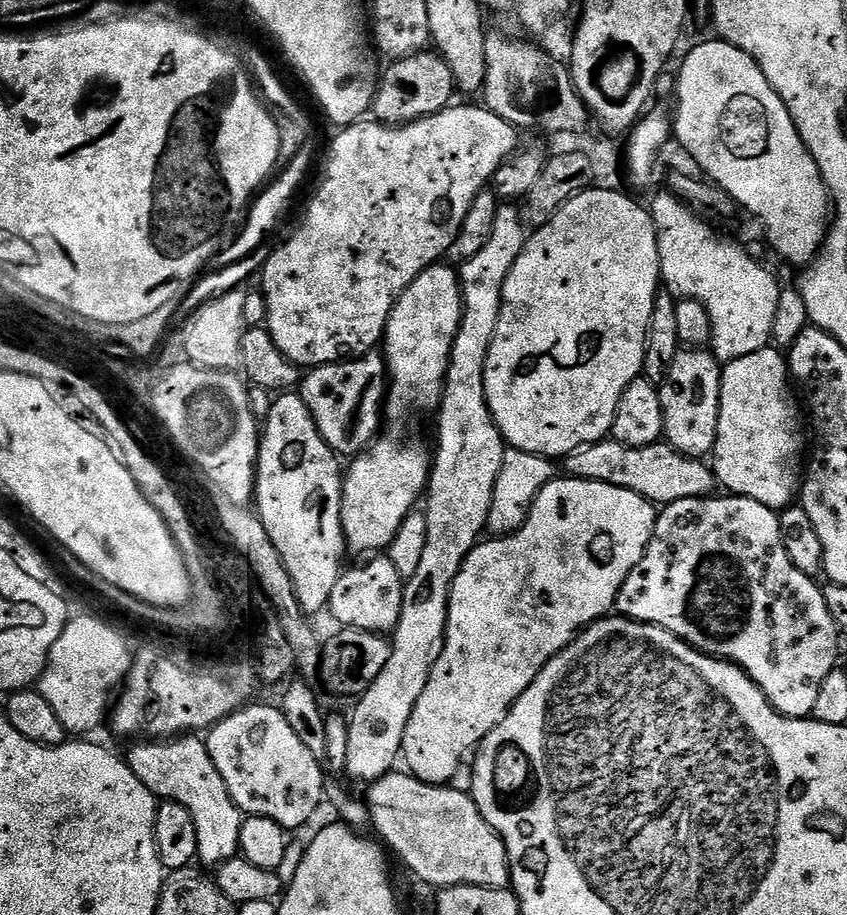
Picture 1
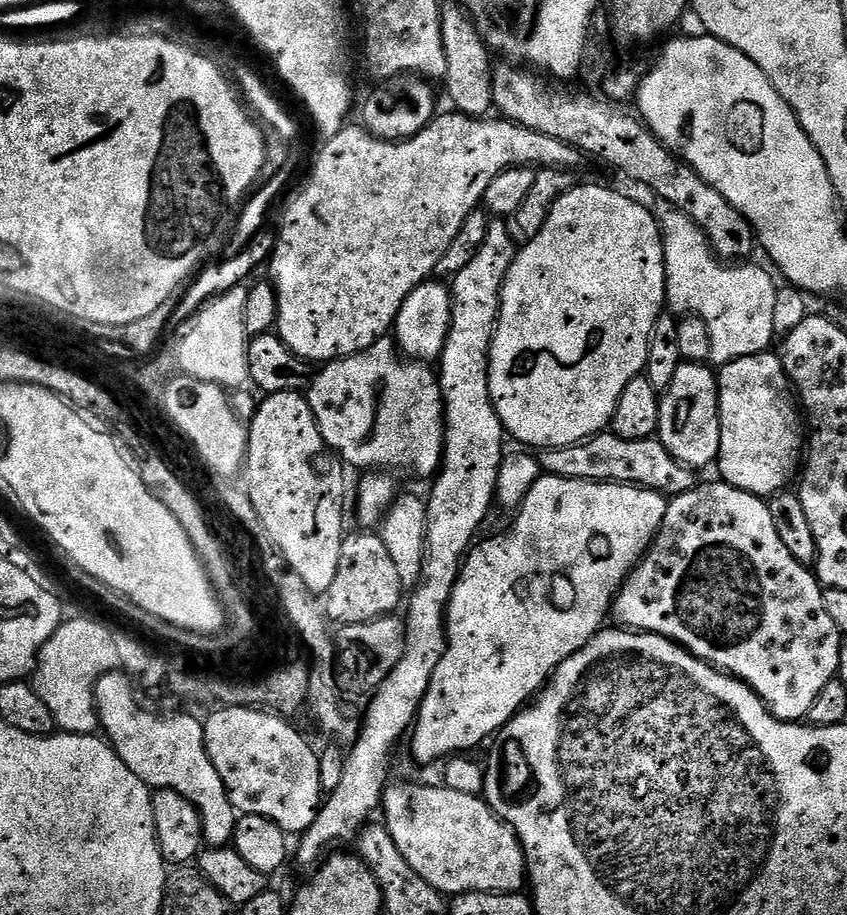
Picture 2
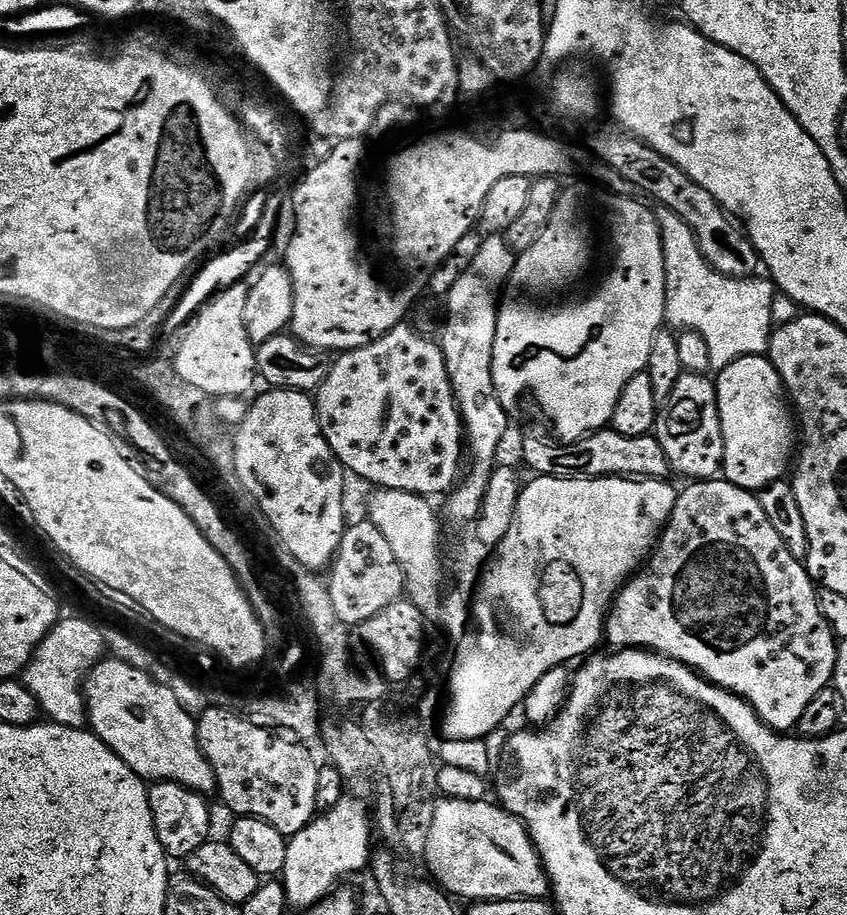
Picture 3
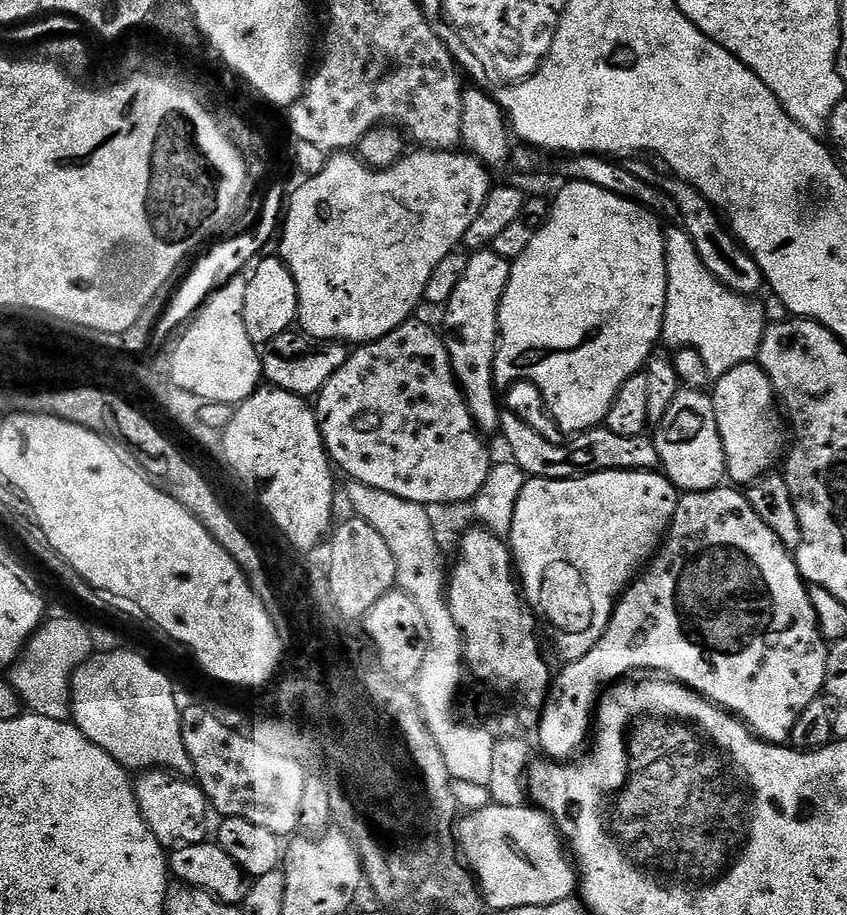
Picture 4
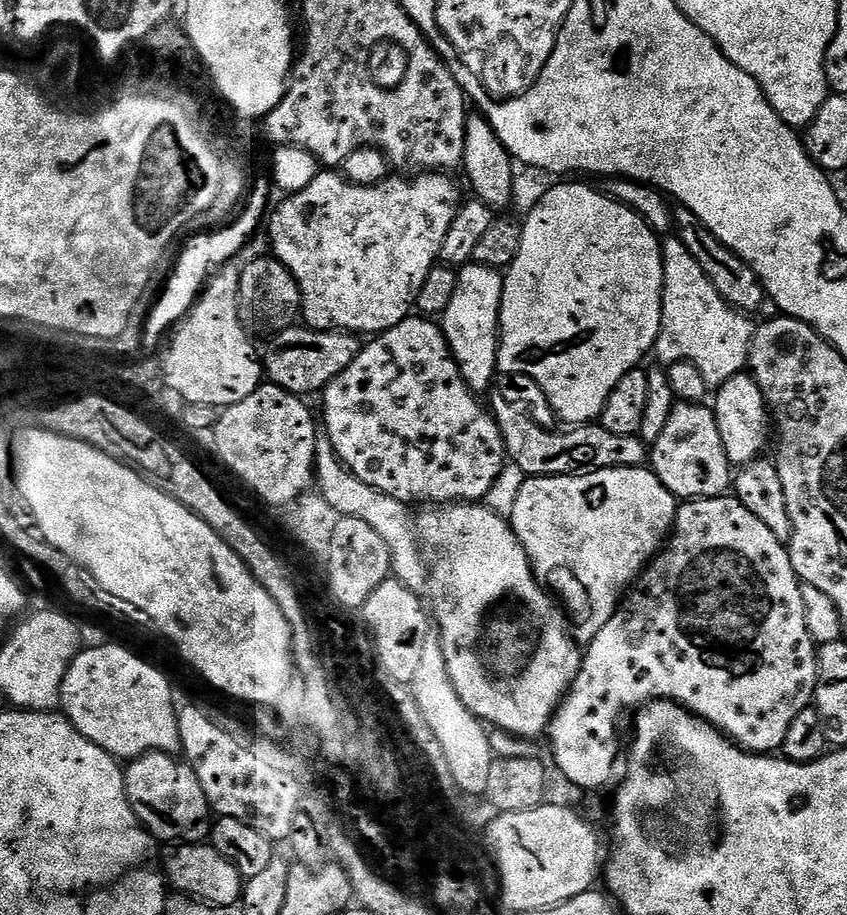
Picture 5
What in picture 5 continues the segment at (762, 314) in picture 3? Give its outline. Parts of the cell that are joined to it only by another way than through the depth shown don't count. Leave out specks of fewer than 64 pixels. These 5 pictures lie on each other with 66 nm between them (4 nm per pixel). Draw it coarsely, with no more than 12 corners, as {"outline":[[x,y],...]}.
{"outline":[[665,239],[654,356],[719,390],[748,368],[757,325]]}

